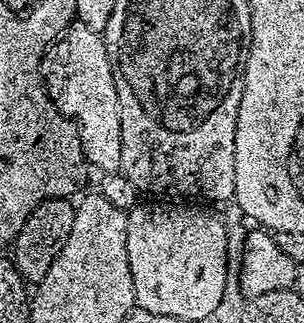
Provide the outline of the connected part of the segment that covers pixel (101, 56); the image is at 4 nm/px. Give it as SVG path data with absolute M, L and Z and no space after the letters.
M77 21L70 24L61 35L58 36L56 42L53 44L54 48L54 58L52 60L53 66L56 65L58 68L52 71L54 80L52 85L48 89L48 94L51 99L54 100L55 107L58 108L58 111L61 115L65 115L67 119L71 120L74 125L76 132L76 143L80 148L80 155L87 159L94 167L99 167L99 172L109 173L111 171L117 171L122 166L122 138L120 137L120 101L116 97L116 81L114 80L114 70L110 64L110 58L108 57L108 49L106 48L106 40L103 38L99 32L88 29L88 25L79 23Z

